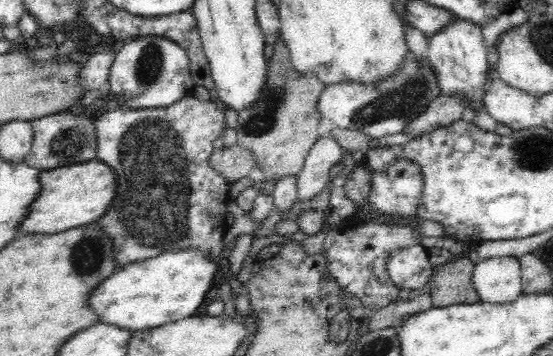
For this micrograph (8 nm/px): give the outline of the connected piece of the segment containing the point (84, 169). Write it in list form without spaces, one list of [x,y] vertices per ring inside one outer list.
[[[94,158],[81,164],[70,164],[40,172],[41,190],[29,206],[29,213],[17,227],[17,236],[45,235],[68,231],[70,228],[94,224],[112,206],[117,197],[116,172]]]

